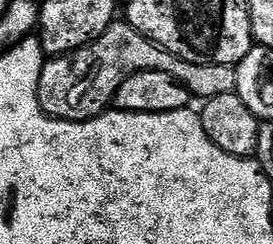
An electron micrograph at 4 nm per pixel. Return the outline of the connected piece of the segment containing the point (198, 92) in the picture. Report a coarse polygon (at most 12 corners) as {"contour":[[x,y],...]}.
{"contour":[[124,20],[37,74],[41,109],[91,121],[139,71],[194,98],[237,92],[231,65],[179,59]]}

